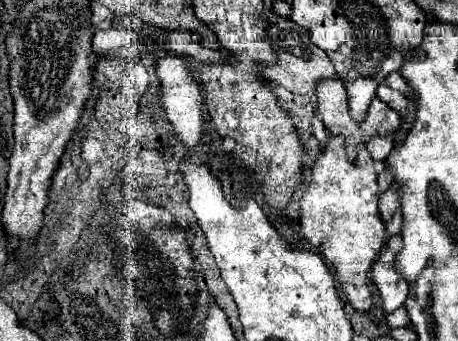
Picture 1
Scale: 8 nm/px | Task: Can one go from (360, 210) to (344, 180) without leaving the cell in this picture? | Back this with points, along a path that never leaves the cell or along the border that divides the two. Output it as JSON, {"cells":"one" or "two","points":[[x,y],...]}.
{"cells":"one","points":[[353,199]]}

